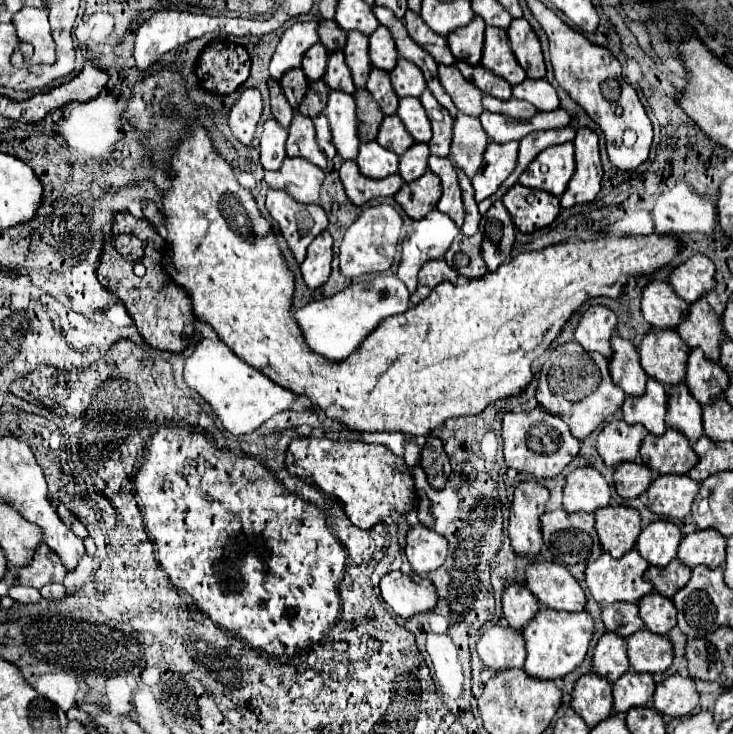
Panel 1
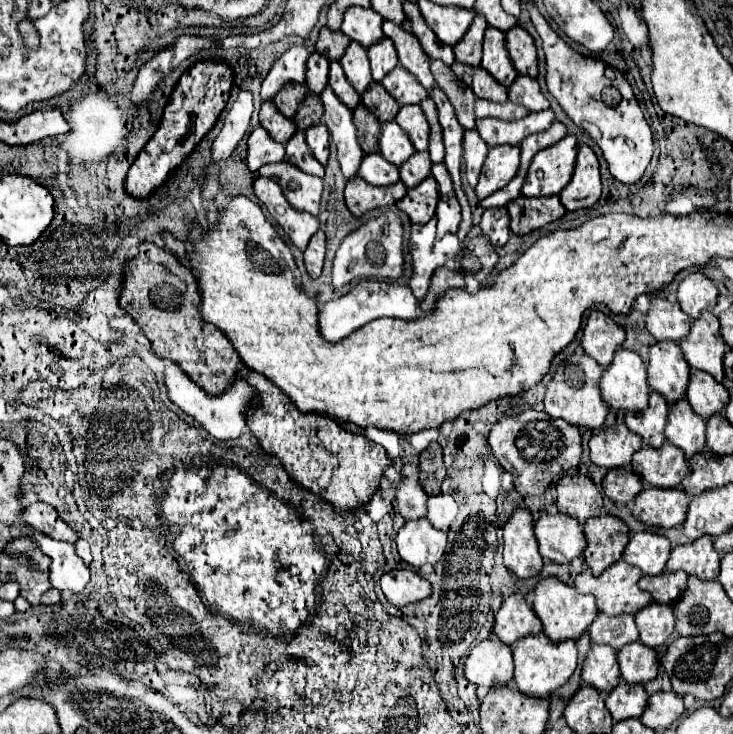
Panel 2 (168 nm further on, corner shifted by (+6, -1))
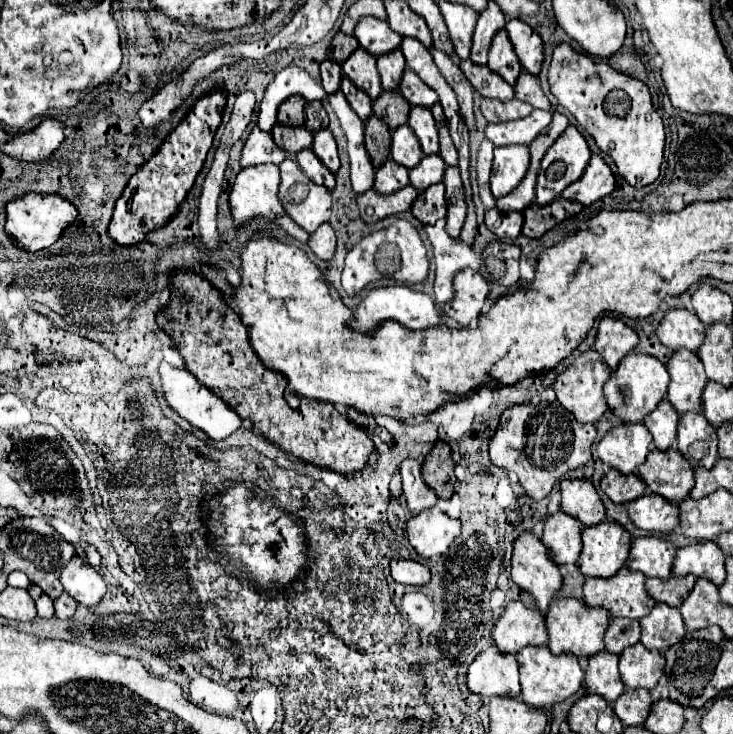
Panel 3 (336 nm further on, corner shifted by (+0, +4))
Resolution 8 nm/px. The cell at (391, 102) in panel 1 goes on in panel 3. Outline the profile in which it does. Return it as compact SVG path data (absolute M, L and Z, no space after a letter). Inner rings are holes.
M384 90L376 100L374 100L374 114L384 120L392 130L406 124L410 112L410 104L406 104L406 98L398 92Z

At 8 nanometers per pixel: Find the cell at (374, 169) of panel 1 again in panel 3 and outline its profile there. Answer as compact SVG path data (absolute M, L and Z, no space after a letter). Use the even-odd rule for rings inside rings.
M388 158L376 170L374 190L380 194L390 194L404 186L408 186L408 168L402 168L402 164L396 164L392 158Z

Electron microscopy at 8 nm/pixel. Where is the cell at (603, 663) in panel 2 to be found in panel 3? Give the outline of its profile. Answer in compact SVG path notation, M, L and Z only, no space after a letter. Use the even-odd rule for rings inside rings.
M606 650L590 656L584 682L592 694L600 694L608 704L612 704L624 692L624 684L618 672L618 656Z

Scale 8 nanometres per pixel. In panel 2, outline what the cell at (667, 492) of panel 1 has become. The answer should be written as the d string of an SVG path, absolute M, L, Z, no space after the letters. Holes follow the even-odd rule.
M642 489L634 501L632 515L646 527L670 529L686 519L688 495L682 489Z

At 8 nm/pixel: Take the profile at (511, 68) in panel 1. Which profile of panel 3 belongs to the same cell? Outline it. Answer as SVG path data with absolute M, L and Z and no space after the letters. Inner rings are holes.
M504 28L498 30L498 34L492 40L492 46L490 46L490 52L488 52L488 66L498 76L502 76L508 84L514 84L520 70L522 70L518 56L514 52L514 46L512 46L508 32Z

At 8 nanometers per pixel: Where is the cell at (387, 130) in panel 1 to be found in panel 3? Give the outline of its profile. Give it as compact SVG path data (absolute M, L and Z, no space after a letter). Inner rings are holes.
M402 124L400 128L394 130L390 156L394 162L398 162L406 168L414 168L424 158L420 142L408 124Z

